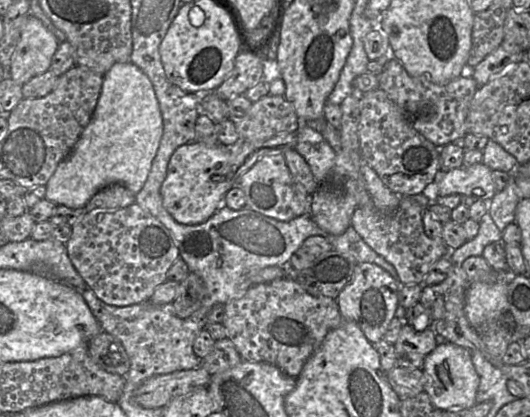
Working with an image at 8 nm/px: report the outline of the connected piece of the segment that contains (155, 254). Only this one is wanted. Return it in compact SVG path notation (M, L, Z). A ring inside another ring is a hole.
M135 202L120 209L94 209L81 215L72 225L66 249L75 270L102 302L121 307L148 301L155 288L167 281L166 274L180 257L169 230Z

